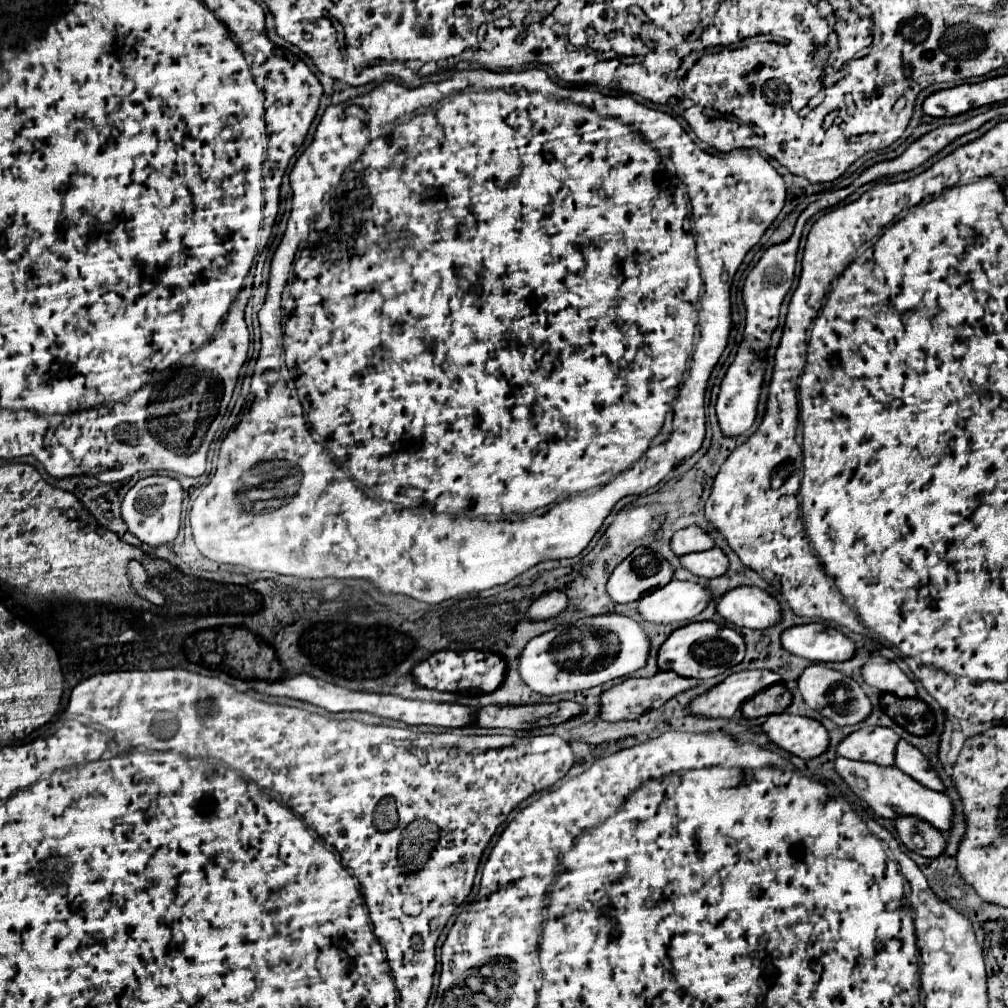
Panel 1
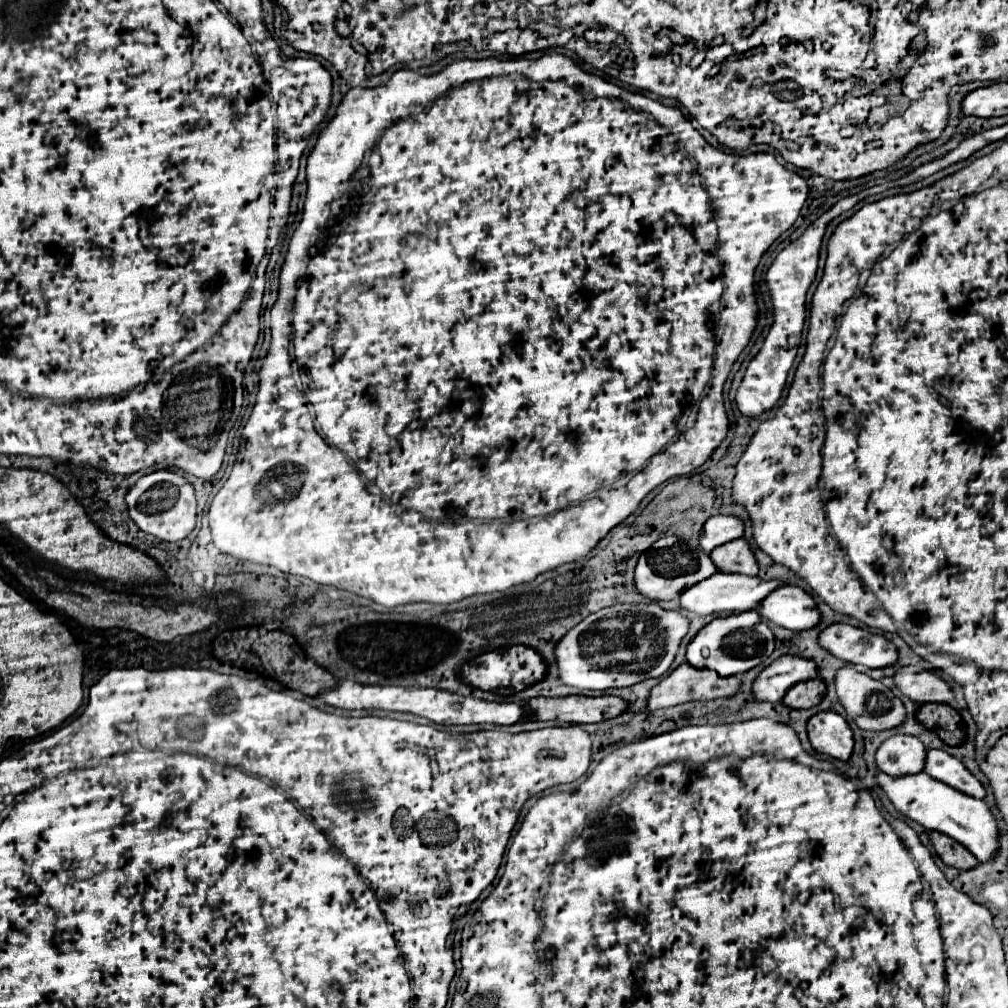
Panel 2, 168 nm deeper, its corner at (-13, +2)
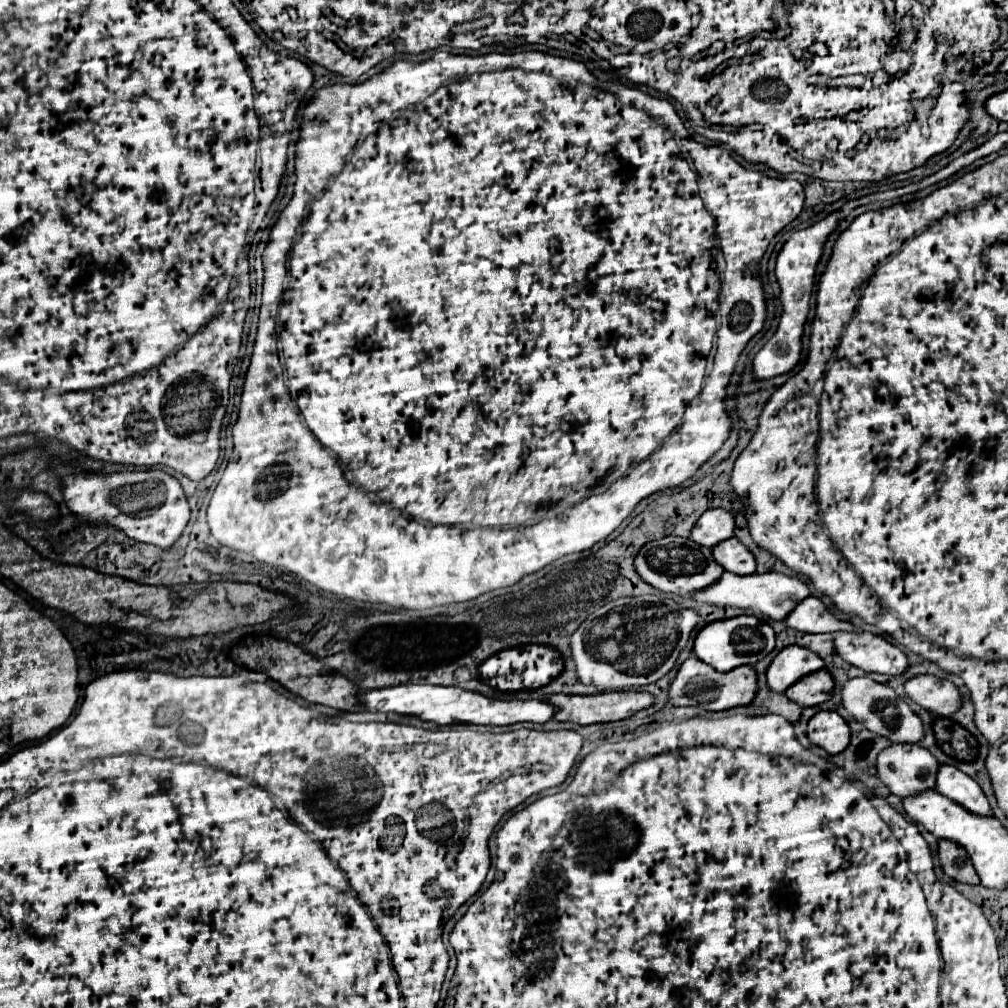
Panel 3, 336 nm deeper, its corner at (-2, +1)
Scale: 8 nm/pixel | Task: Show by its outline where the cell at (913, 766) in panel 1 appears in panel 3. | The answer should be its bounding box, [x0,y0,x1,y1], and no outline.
[938,766,992,816]

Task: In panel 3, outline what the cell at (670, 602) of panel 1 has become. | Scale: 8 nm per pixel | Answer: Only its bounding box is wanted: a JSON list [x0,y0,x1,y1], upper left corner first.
[694,572,810,620]

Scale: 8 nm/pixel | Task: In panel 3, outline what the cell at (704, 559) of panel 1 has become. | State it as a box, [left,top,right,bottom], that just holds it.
[714,538,756,574]

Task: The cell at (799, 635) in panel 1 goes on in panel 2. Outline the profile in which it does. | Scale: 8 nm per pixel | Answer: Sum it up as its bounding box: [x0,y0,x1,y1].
[817,623,897,669]

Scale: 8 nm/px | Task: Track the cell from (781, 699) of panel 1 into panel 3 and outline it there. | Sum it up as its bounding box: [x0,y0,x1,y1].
[786,668,834,706]

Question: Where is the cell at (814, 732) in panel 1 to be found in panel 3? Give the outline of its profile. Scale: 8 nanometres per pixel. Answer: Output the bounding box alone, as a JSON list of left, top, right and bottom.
[808,710,850,754]

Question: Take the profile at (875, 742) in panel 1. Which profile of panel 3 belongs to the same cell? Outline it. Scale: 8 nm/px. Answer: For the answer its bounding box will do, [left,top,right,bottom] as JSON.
[878,744,940,798]

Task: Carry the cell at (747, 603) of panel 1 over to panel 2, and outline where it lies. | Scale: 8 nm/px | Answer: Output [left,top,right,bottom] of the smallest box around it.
[757,585,819,631]

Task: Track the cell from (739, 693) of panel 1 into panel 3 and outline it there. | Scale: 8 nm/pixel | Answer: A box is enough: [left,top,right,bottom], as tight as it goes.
[766,644,824,692]

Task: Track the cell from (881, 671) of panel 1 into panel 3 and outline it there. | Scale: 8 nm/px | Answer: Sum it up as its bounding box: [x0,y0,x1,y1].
[906,676,962,718]

